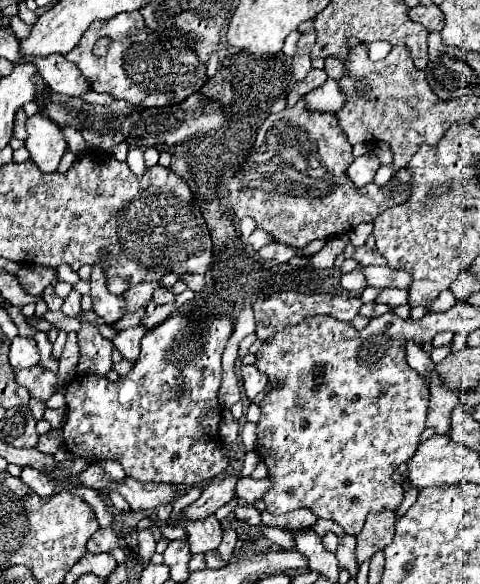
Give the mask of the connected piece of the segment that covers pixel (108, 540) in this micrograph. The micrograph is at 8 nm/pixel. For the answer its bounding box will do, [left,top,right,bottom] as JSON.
[87,530,119,552]

